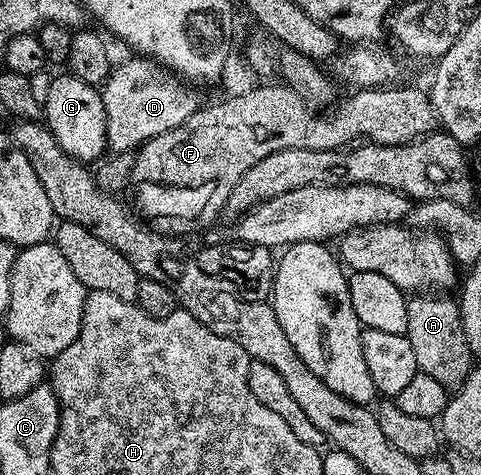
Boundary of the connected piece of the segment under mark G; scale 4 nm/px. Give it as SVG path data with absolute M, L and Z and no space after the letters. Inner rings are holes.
M73 75L51 76L48 99L44 106L44 124L52 131L56 143L83 163L97 162L107 152L106 116L101 92L95 86L84 83L84 79Z

